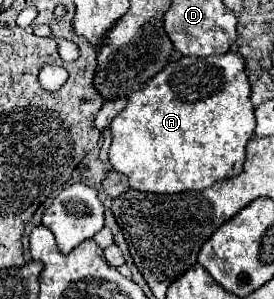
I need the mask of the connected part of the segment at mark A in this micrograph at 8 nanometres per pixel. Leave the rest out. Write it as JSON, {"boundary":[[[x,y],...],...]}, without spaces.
{"boundary":[[[229,51],[209,57],[175,57],[143,89],[133,91],[127,107],[111,121],[111,167],[127,175],[133,189],[145,193],[203,191],[219,179],[239,175],[245,163],[245,145],[255,129],[249,95],[251,83],[245,75],[245,61],[239,53]]]}

